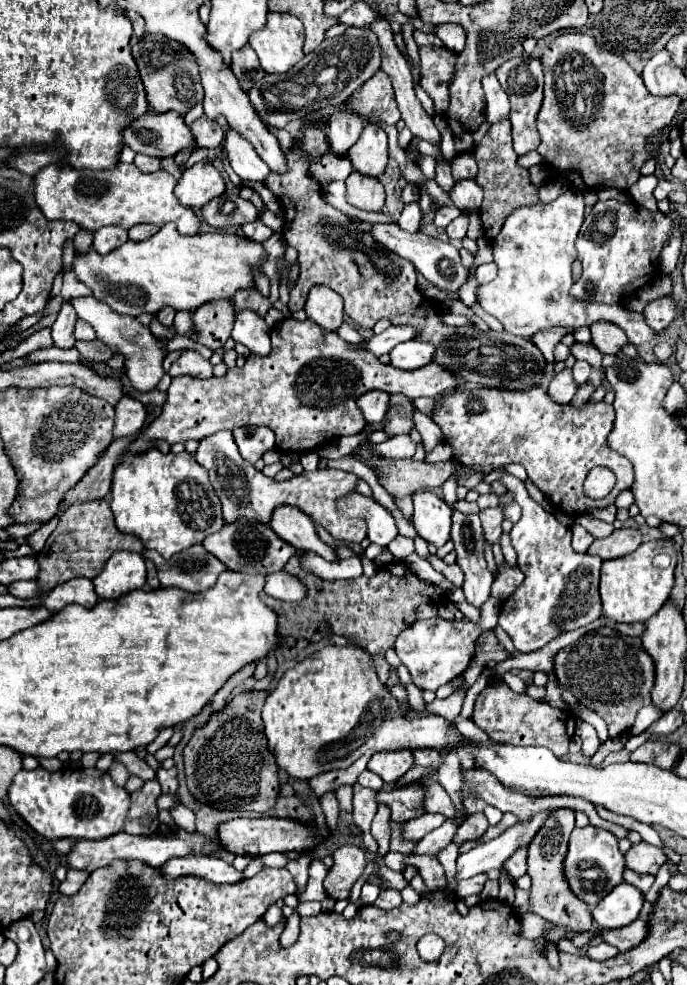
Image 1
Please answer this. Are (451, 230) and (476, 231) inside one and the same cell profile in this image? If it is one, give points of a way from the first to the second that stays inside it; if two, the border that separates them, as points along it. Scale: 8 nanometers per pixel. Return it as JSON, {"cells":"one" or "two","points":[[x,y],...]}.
{"cells":"two","points":[[467,214],[469,221],[467,236]]}

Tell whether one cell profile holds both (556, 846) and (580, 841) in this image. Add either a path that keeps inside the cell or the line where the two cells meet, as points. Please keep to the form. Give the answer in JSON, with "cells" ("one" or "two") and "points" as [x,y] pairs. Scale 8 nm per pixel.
{"cells":"two","points":[[575,827],[569,840],[568,854],[564,861],[564,871],[572,891],[591,908]]}

